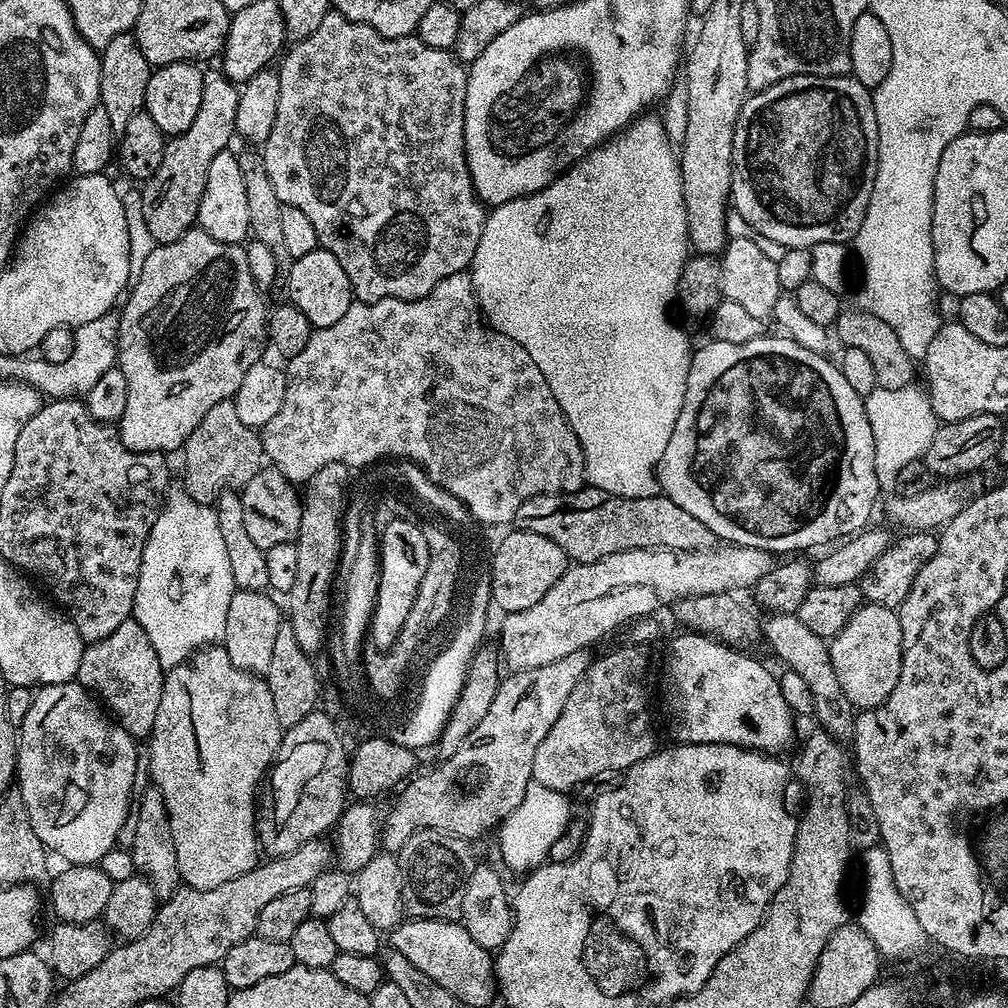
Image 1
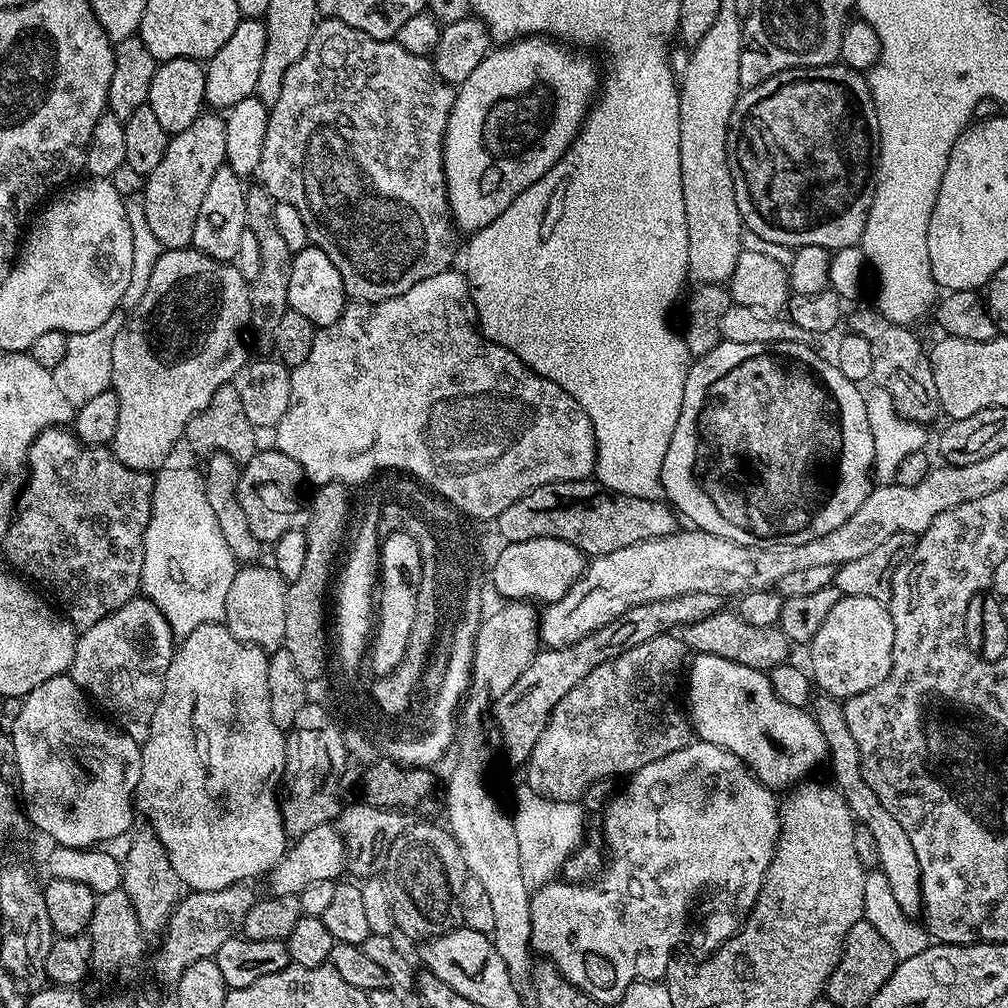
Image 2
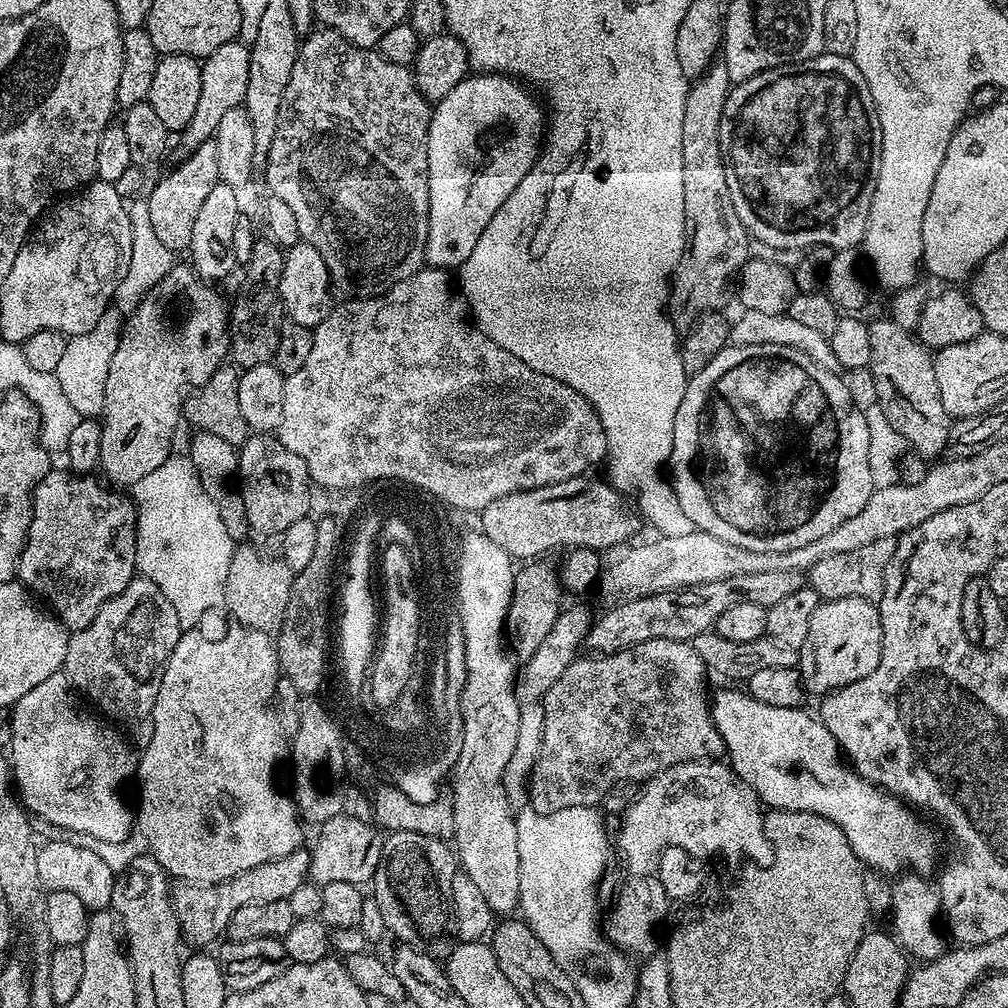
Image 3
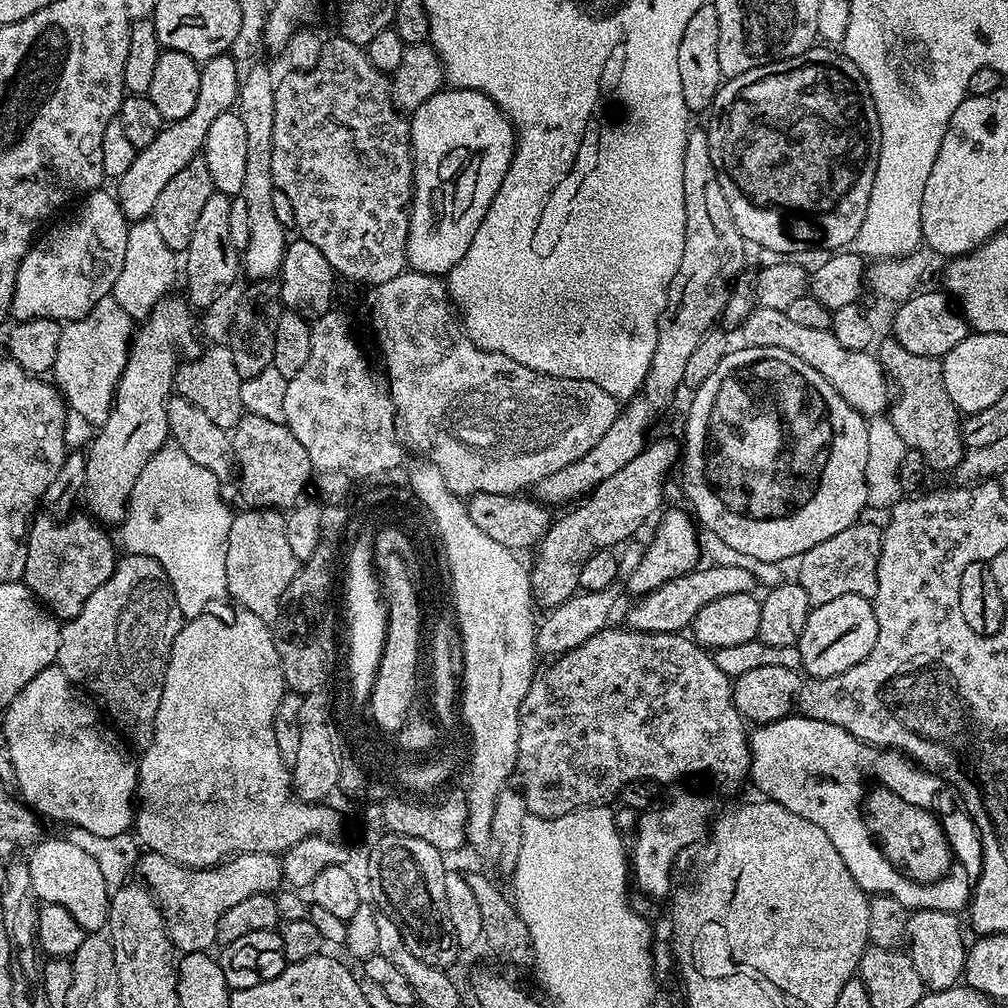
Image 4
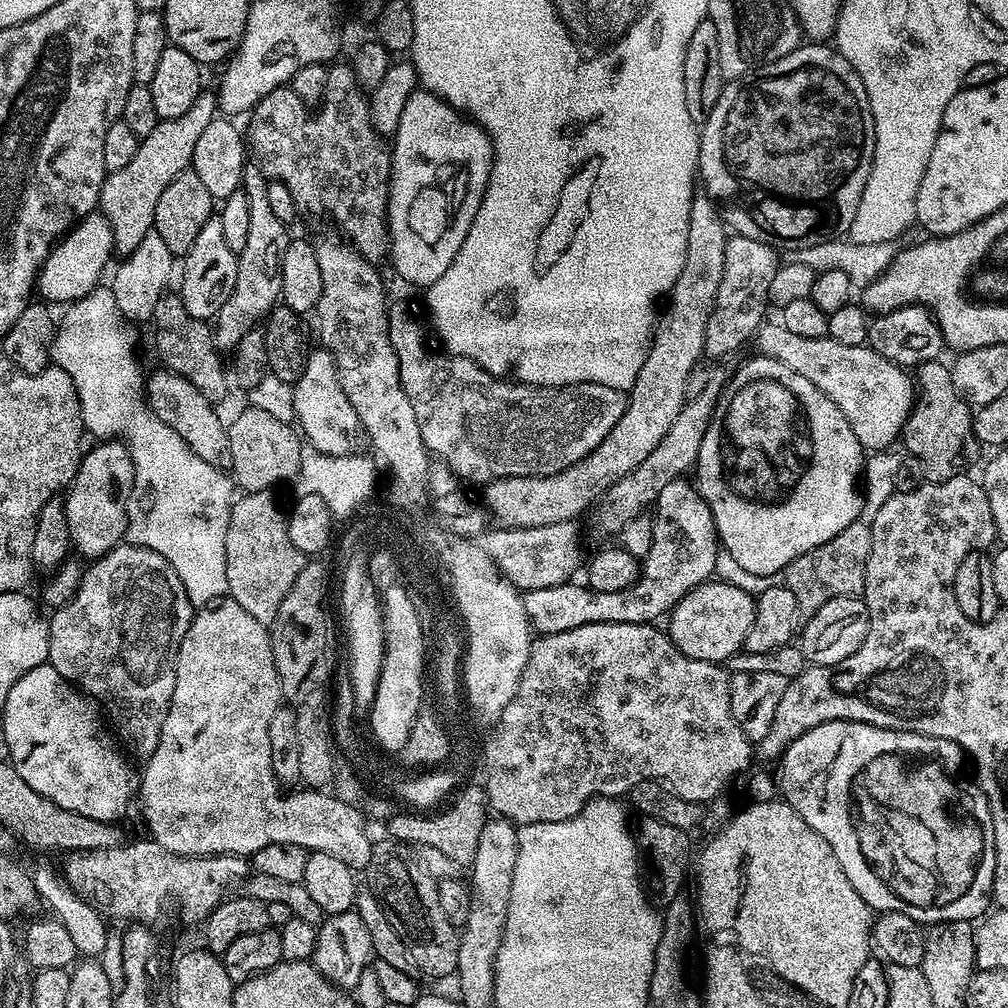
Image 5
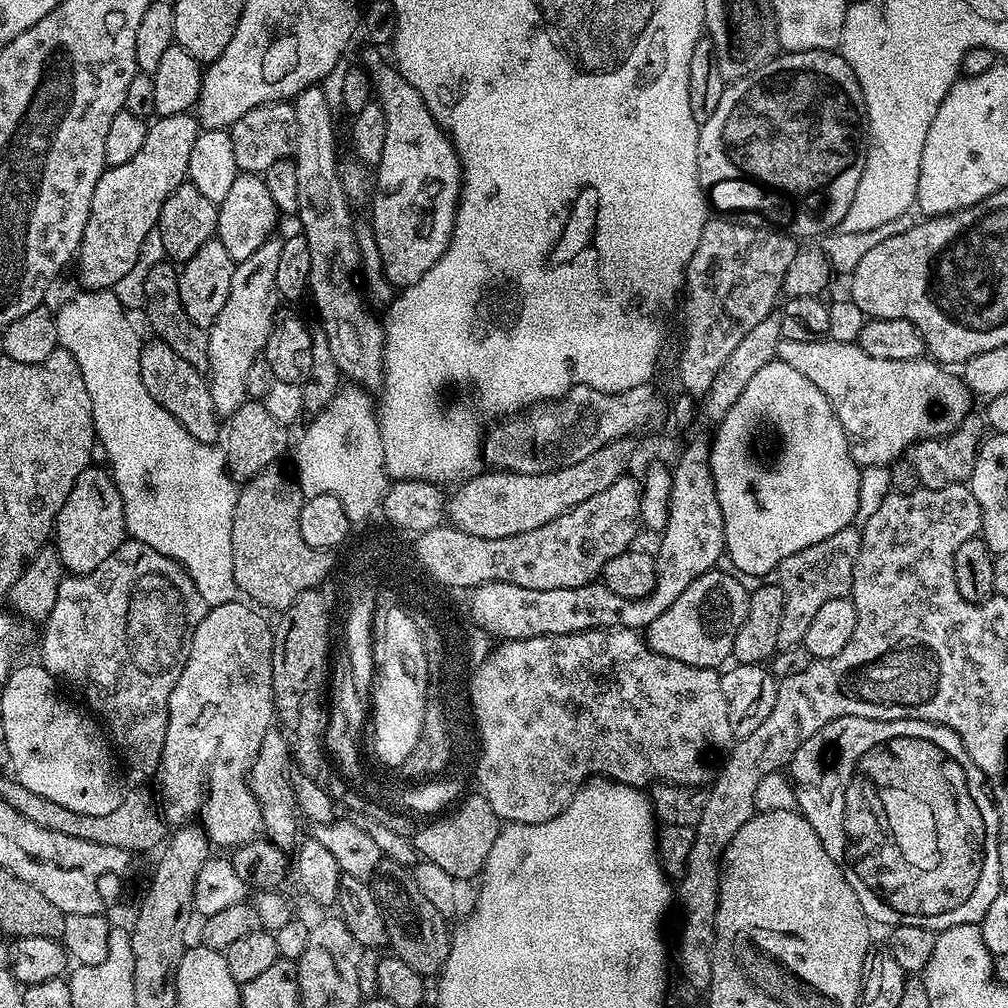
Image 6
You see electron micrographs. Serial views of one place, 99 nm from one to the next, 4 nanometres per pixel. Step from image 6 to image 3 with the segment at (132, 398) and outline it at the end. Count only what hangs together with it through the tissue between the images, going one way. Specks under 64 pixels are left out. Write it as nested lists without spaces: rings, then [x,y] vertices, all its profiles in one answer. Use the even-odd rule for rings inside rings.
[[[115,310],[106,311],[94,326],[94,330],[69,339],[66,351],[58,361],[58,370],[55,374],[62,384],[63,393],[74,409],[78,410],[81,418],[96,418],[103,413],[106,374],[110,374],[110,358],[114,358],[114,350],[118,350],[121,331],[121,313]],[[184,454],[168,457],[158,470],[134,486],[136,506],[136,567],[166,598],[178,614],[181,629],[191,628],[202,614],[224,604],[224,583],[230,570],[234,542],[218,515],[218,506],[206,494],[200,473]]]

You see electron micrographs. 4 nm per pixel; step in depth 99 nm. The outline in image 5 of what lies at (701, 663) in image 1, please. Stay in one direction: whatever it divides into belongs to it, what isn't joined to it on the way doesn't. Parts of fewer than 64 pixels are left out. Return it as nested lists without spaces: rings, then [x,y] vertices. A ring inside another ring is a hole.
[[[835,720],[814,726],[814,730],[806,730],[806,734],[794,738],[794,742],[790,742],[783,754],[778,757],[774,775],[778,781],[779,795],[784,803],[789,804],[802,817],[806,826],[810,826],[810,830],[826,838],[830,850],[834,850],[834,858],[838,858],[838,866],[846,870],[846,878],[850,878],[850,886],[854,886],[854,890],[862,894],[869,908],[877,913],[910,914],[910,918],[914,918],[921,926],[931,926],[949,920],[972,922],[983,917],[990,908],[994,866],[996,865],[994,826],[984,791],[981,790],[979,784],[973,782],[969,777],[969,781],[964,777],[964,764],[966,765],[964,751],[946,738],[934,738],[926,734],[903,732],[893,728],[879,728],[857,720]]]

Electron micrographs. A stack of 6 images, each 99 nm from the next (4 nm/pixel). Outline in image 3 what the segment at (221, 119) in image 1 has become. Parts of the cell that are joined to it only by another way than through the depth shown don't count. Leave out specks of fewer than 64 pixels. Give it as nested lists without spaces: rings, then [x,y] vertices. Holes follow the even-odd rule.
[[[215,139],[202,142],[202,146],[198,146],[196,150],[187,153],[183,158],[185,160],[177,168],[170,169],[153,186],[152,193],[147,193],[146,196],[148,209],[150,210],[150,223],[154,225],[154,234],[174,254],[188,252],[190,237],[194,235],[194,222],[198,218],[198,209],[204,205],[206,197],[210,195],[210,190],[214,190],[214,186],[220,183],[220,175],[218,174],[218,150],[216,149]]]

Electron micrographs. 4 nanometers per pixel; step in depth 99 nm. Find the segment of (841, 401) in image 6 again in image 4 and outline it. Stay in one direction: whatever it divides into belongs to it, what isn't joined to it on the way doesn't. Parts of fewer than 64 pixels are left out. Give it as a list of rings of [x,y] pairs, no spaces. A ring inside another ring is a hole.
[[[759,306],[753,307],[739,326],[739,343],[745,348],[761,348],[762,346],[778,346],[778,350],[786,350],[794,354],[794,358],[802,358],[806,366],[814,366],[838,394],[855,412],[865,418],[876,418],[890,404],[890,381],[880,368],[879,359],[871,351],[854,352],[839,345],[831,330],[813,330],[795,324],[782,310],[770,310]]]

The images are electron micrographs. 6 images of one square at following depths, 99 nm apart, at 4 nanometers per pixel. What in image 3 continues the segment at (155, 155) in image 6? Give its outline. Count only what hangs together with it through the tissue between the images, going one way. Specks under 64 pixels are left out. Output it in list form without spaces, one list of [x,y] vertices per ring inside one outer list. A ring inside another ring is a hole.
[[[234,39],[226,46],[218,46],[218,50],[214,50],[214,54],[203,57],[200,66],[202,91],[198,97],[198,106],[194,110],[194,118],[190,118],[190,122],[178,136],[185,153],[193,152],[198,146],[202,146],[202,142],[213,139],[226,110],[234,110],[243,105],[246,98],[246,81],[250,78],[248,50],[247,43]]]

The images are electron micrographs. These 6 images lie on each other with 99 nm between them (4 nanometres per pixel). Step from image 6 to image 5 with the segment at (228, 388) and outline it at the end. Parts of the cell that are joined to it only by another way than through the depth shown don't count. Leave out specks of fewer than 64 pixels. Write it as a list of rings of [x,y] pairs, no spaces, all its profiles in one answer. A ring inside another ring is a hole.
[[[255,162],[245,163],[244,183],[242,190],[246,194],[246,202],[250,202],[250,226],[246,229],[246,246],[238,253],[236,261],[238,262],[238,278],[234,278],[234,290],[222,306],[220,315],[214,320],[214,335],[216,338],[216,347],[221,350],[231,349],[240,341],[242,334],[246,334],[250,329],[257,327],[267,317],[273,308],[277,307],[280,300],[280,291],[282,290],[282,258],[286,254],[286,246],[290,239],[289,225],[282,223],[273,213],[270,206],[266,190],[269,186],[269,179],[264,175],[260,165]]]

